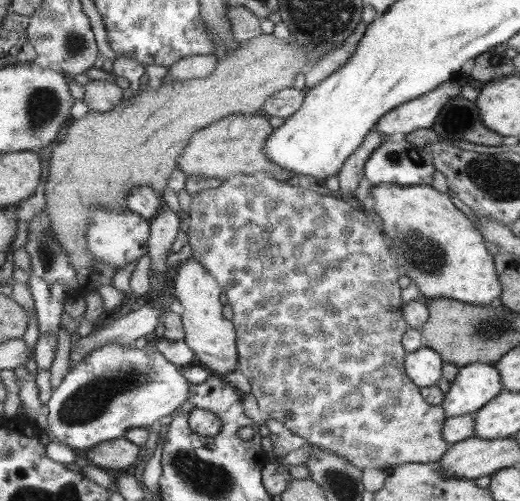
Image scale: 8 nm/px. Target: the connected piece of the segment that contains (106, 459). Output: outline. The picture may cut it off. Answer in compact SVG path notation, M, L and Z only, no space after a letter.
M121 437L121 439L97 444L83 452L82 456L84 459L89 459L99 469L124 471L136 461L138 454L138 446L127 441L125 437Z

